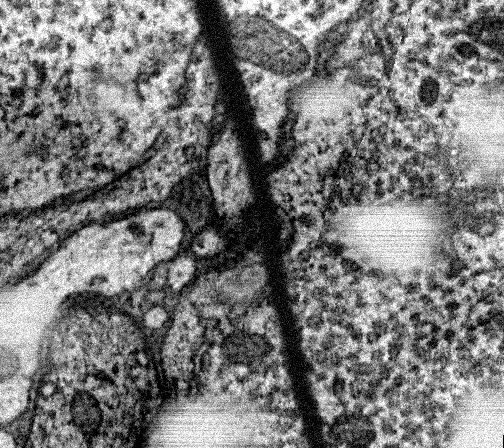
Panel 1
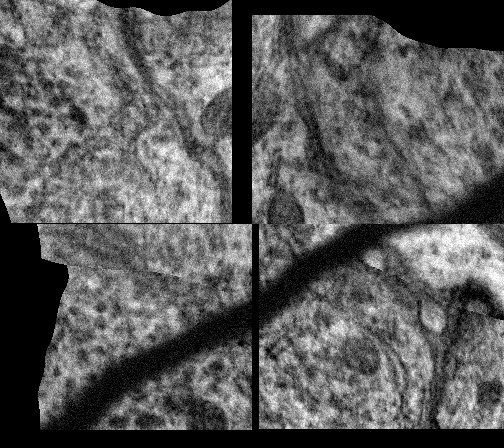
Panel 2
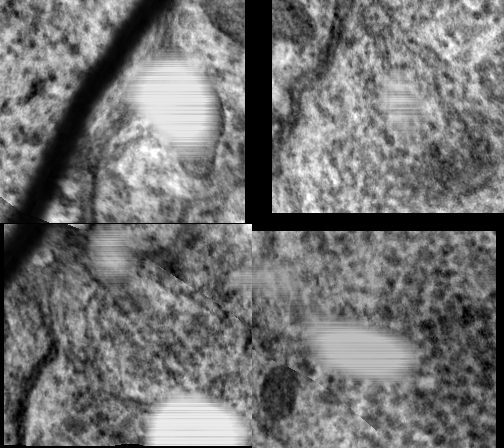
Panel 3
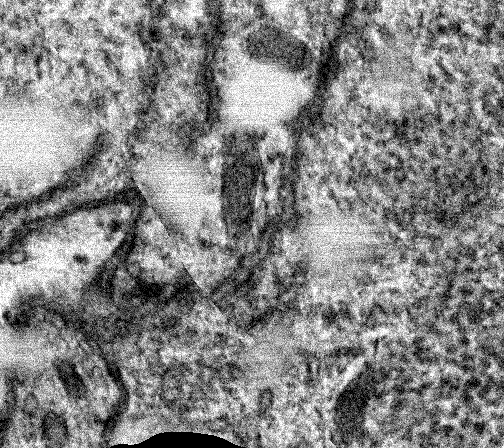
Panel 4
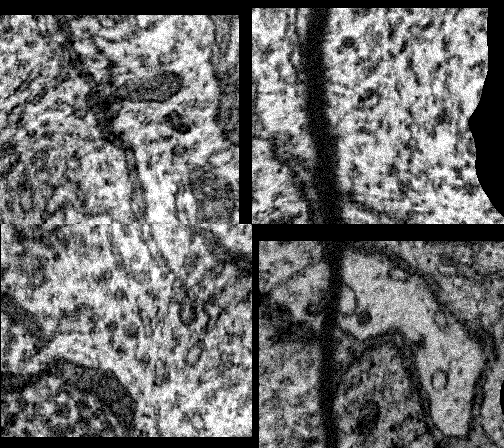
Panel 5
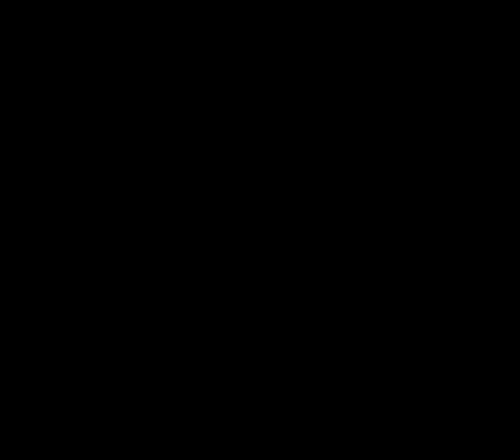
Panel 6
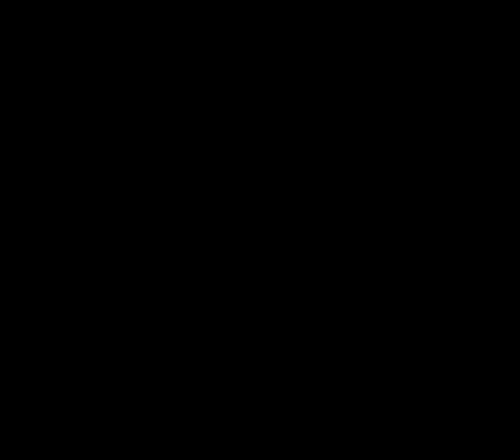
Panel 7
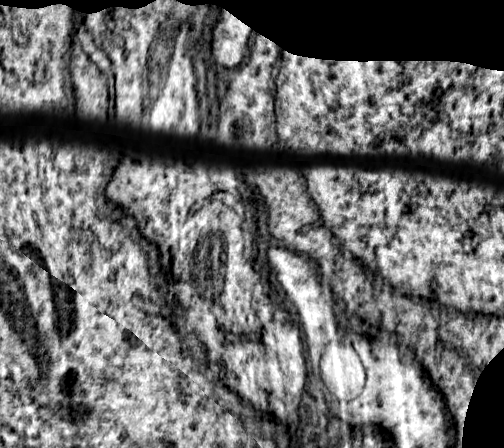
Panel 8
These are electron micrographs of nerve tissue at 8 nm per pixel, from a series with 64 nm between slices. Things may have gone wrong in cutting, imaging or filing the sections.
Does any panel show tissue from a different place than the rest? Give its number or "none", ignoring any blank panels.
none

